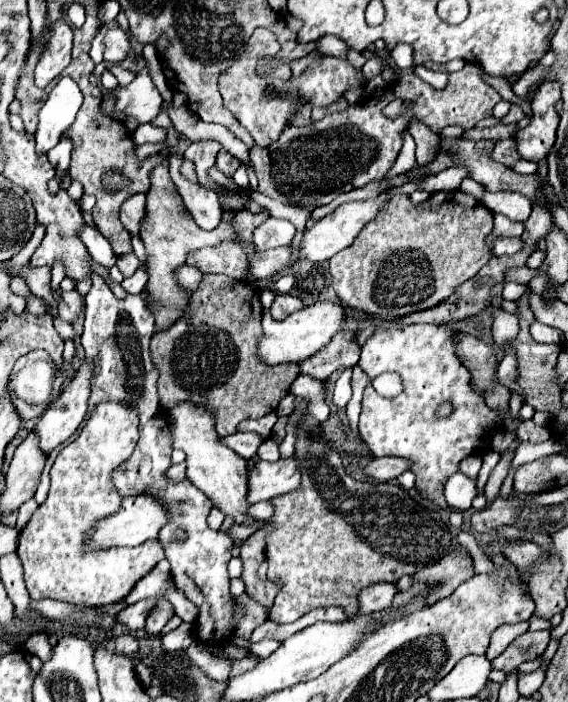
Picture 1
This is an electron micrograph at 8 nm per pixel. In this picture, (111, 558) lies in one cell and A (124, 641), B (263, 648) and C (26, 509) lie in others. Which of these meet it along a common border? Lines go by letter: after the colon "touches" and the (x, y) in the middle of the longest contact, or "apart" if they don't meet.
A: apart
B: apart
C: touches (29, 518)

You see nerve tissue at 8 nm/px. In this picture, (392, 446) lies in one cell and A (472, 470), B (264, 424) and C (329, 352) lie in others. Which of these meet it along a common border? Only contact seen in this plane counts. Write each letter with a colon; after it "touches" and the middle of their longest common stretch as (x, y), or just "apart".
A: touches (467, 456)
B: apart
C: touches (359, 355)

